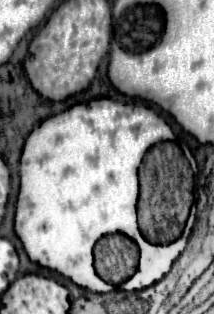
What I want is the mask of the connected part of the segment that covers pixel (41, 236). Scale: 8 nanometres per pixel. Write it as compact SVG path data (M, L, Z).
M96 98L88 104L76 104L60 114L46 118L38 128L30 132L24 142L20 158L20 188L16 202L16 234L22 240L28 258L44 268L60 272L64 278L72 280L76 286L90 292L112 292L114 286L106 284L94 270L92 248L106 234L126 234L140 246L140 264L138 272L122 282L118 288L136 292L148 288L162 280L172 268L174 260L184 250L194 228L197 207L194 203L185 224L184 231L178 240L168 246L156 246L144 240L140 234L137 219L137 202L139 198L139 169L146 150L162 141L175 141L172 128L162 116L158 116L150 106L144 104L122 104L110 98Z

